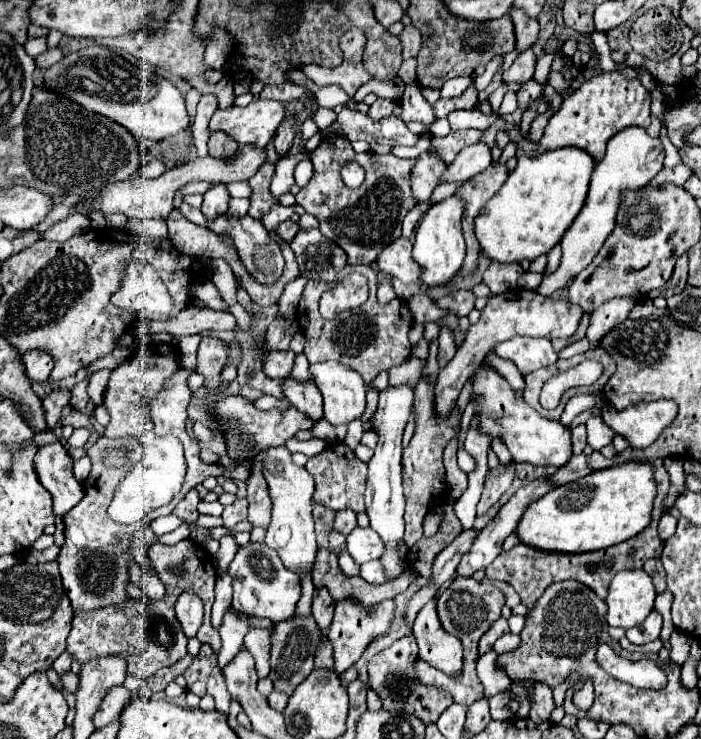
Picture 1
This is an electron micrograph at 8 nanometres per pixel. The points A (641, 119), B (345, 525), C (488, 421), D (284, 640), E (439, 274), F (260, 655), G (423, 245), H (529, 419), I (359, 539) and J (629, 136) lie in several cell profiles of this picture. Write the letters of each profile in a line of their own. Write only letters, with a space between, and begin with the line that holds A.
A
B
C H
D
E G
F
I
J

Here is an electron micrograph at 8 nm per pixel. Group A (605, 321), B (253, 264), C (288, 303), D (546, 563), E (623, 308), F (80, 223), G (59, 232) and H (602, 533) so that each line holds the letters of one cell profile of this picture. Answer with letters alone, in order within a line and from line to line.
A E
B
C
D
F G
H

